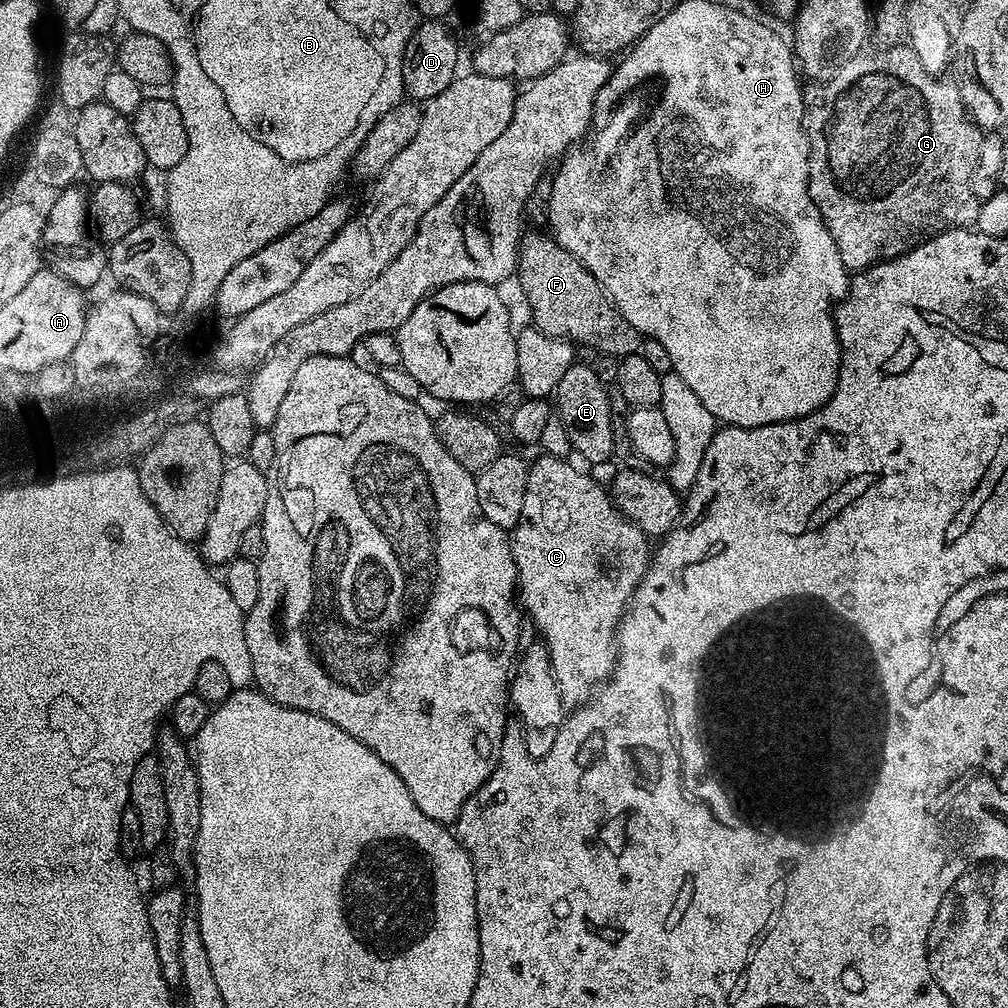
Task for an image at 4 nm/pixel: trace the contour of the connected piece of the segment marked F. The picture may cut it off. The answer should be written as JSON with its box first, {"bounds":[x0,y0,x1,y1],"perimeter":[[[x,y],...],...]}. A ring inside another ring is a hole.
{"bounds":[518,230,642,358],"perimeter":[[[532,230],[536,232],[525,231],[520,237],[520,254],[518,257],[518,277],[520,276],[520,288],[524,291],[524,296],[528,299],[528,308],[532,311],[531,323],[540,332],[545,332],[551,336],[562,336],[565,340],[571,342],[573,345],[581,346],[585,344],[588,348],[593,348],[593,353],[603,354],[606,356],[614,356],[617,358],[623,358],[625,356],[635,356],[639,353],[640,345],[642,343],[642,337],[638,330],[634,330],[634,326],[630,326],[630,322],[626,322],[626,318],[622,318],[622,314],[618,309],[612,306],[612,301],[608,299],[605,291],[601,288],[600,283],[594,279],[582,266],[582,262],[578,262],[578,258],[574,258],[571,254],[562,247],[557,240],[552,239],[551,235],[542,233],[540,230]]]}

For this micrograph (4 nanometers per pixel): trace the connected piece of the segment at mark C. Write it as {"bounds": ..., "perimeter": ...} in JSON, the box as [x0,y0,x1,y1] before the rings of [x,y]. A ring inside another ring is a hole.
{"bounds":[510,455,650,706],"perimeter":[[[537,455],[537,460],[531,461],[528,477],[526,478],[526,502],[522,502],[522,514],[516,527],[511,529],[510,543],[512,557],[516,563],[516,582],[518,585],[518,604],[521,609],[532,619],[534,627],[540,631],[539,639],[548,647],[548,657],[552,663],[552,673],[556,675],[556,684],[560,687],[560,696],[565,705],[579,706],[588,703],[597,686],[603,685],[612,675],[612,671],[618,667],[618,652],[616,646],[616,627],[628,607],[628,601],[632,598],[632,592],[640,585],[641,578],[646,574],[650,563],[650,540],[643,530],[634,526],[616,509],[612,502],[609,489],[604,488],[596,480],[591,480],[584,472],[579,472],[574,465],[568,464],[567,459],[558,456]]]}

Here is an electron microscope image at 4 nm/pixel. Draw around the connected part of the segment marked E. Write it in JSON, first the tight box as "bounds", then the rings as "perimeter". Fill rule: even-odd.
{"bounds":[554,362,614,464],"perimeter":[[[577,362],[562,374],[562,382],[558,382],[554,393],[554,412],[562,426],[566,426],[566,435],[570,437],[572,451],[577,457],[580,455],[592,464],[613,459],[614,430],[608,388],[598,374],[594,374],[591,363]]]}

